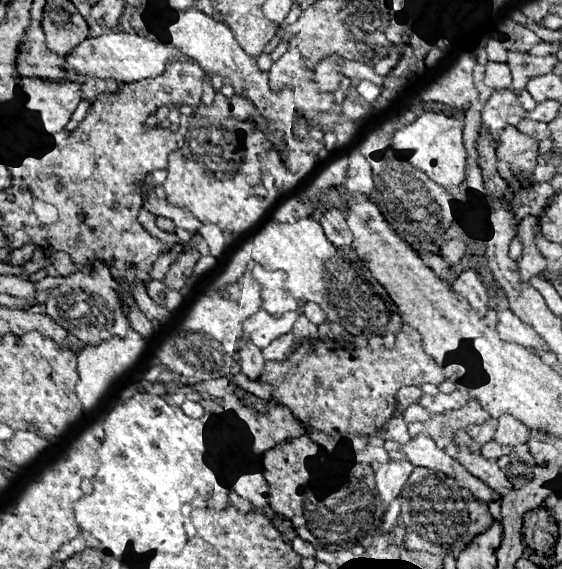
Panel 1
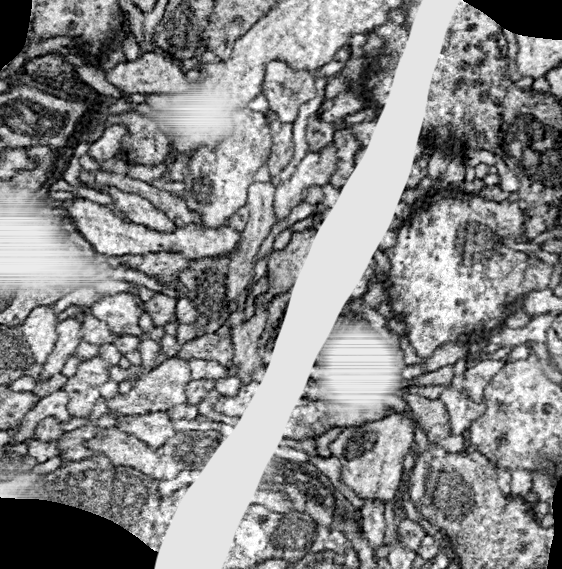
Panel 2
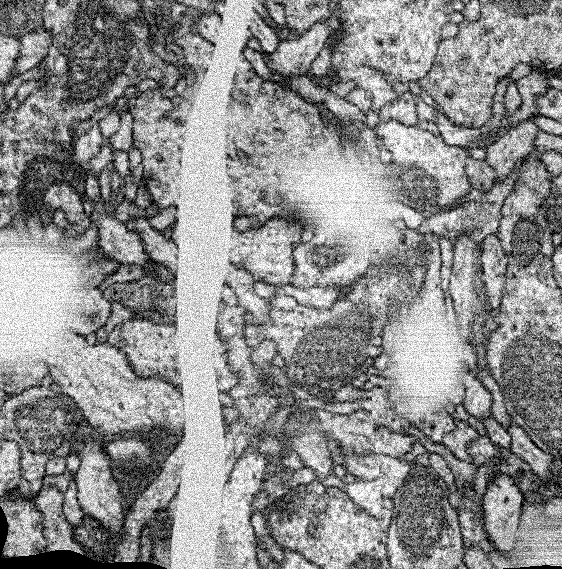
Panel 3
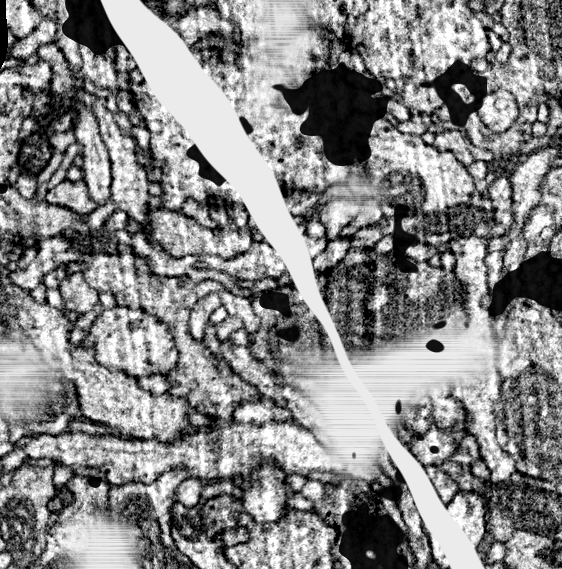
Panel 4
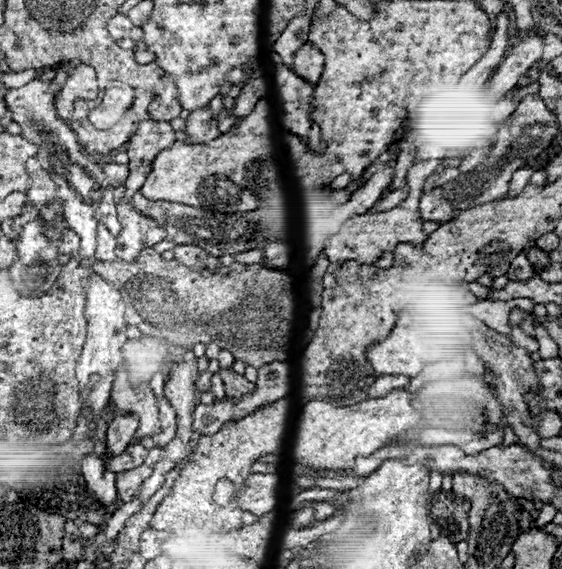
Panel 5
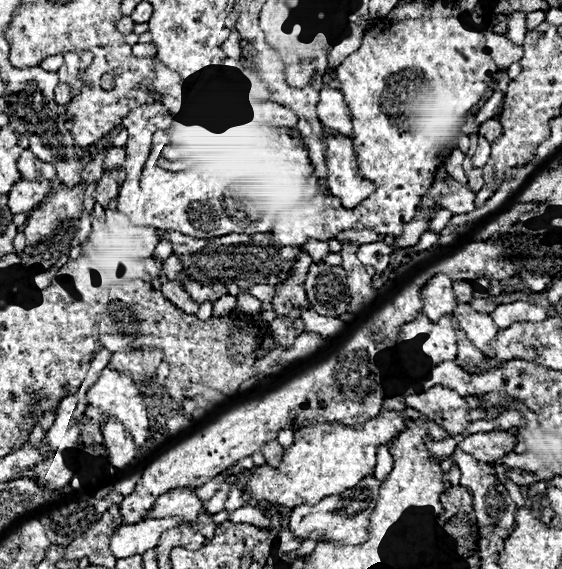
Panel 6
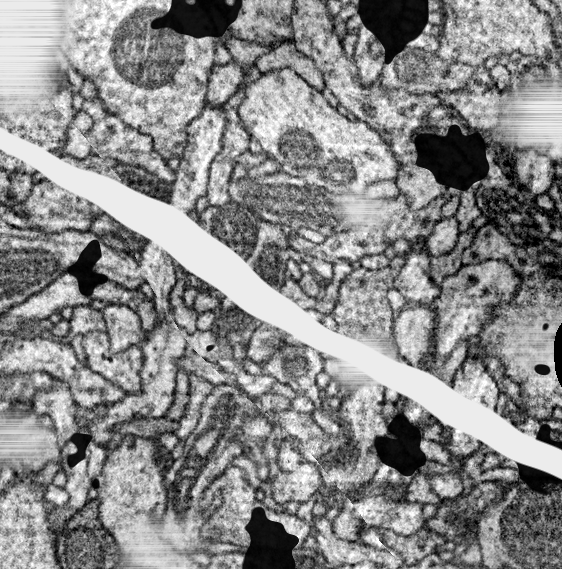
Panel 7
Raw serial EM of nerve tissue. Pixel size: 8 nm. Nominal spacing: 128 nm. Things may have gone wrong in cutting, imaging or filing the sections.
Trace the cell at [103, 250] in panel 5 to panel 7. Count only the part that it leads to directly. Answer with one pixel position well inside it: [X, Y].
[468, 211]

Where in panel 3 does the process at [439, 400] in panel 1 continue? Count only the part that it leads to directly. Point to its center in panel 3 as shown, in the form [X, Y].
[434, 421]

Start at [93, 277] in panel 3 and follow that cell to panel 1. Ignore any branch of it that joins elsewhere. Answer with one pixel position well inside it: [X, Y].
[181, 271]

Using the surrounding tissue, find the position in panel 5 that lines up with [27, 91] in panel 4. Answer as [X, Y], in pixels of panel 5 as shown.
[535, 117]

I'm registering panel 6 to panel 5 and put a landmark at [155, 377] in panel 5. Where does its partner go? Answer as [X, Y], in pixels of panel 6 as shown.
[142, 409]

